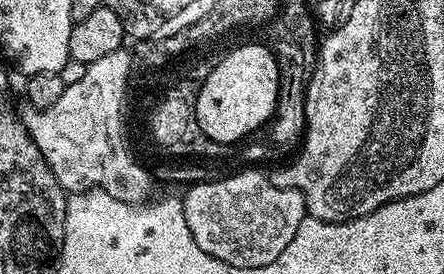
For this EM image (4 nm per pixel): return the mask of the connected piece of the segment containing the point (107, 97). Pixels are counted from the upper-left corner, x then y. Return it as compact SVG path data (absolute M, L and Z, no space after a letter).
M121 49L102 57L102 61L88 64L86 77L81 77L74 85L64 88L62 97L50 105L50 109L29 110L29 115L23 116L29 135L33 136L48 163L48 168L54 173L60 186L68 193L79 193L85 189L99 189L110 193L116 199L127 203L142 203L149 198L148 190L154 186L154 180L149 171L142 169L138 161L131 162L125 146L124 135L120 125L120 99L124 94L124 78L128 72L127 50Z

